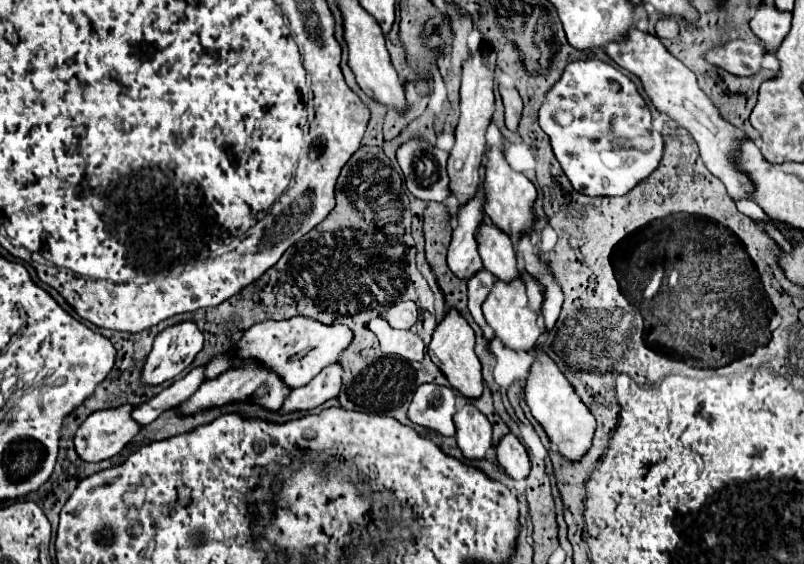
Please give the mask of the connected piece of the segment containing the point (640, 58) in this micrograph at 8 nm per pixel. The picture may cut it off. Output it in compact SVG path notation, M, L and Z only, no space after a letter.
M636 28L632 32L628 32L628 40L626 42L620 42L620 44L618 42L610 42L604 50L620 68L636 74L642 80L644 92L652 100L652 104L658 108L658 112L668 114L672 120L676 120L682 128L686 128L694 136L694 140L698 142L700 156L702 156L706 168L724 182L728 194L732 198L746 198L744 194L750 190L748 178L744 174L740 174L736 170L736 166L732 166L732 160L734 160L732 154L734 154L734 148L736 148L736 136L742 138L746 134L742 130L734 128L732 124L728 124L720 116L718 108L698 88L696 76L678 58L674 58L662 46L662 42L656 36L652 36L648 32L640 32Z

